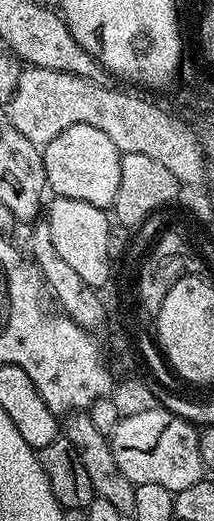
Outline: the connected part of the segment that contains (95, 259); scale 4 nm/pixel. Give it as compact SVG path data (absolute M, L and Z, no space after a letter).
M54 196L53 202L47 205L47 223L51 227L51 239L60 257L83 279L83 283L94 287L105 285L109 281L109 245L111 245L111 217L108 212L91 203L83 203L83 199L67 199Z

